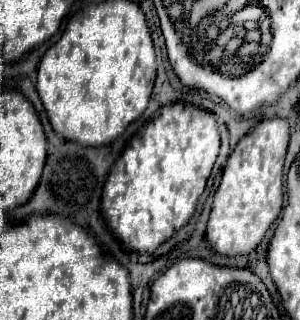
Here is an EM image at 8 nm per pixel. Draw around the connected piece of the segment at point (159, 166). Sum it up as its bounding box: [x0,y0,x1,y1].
[100,103,220,253]

